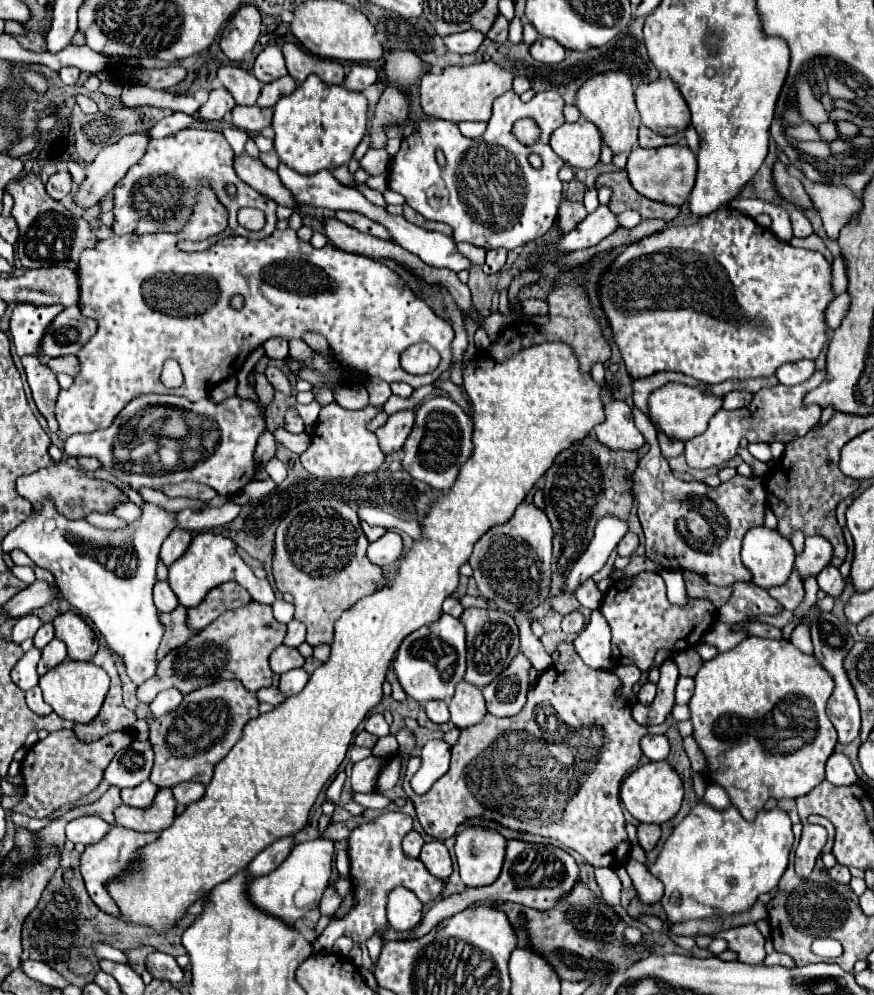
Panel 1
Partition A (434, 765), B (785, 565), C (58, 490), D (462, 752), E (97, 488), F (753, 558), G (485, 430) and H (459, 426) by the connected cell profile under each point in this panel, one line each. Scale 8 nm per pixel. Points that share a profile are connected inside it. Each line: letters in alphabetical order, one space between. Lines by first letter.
A
B F
C E
D
G
H

